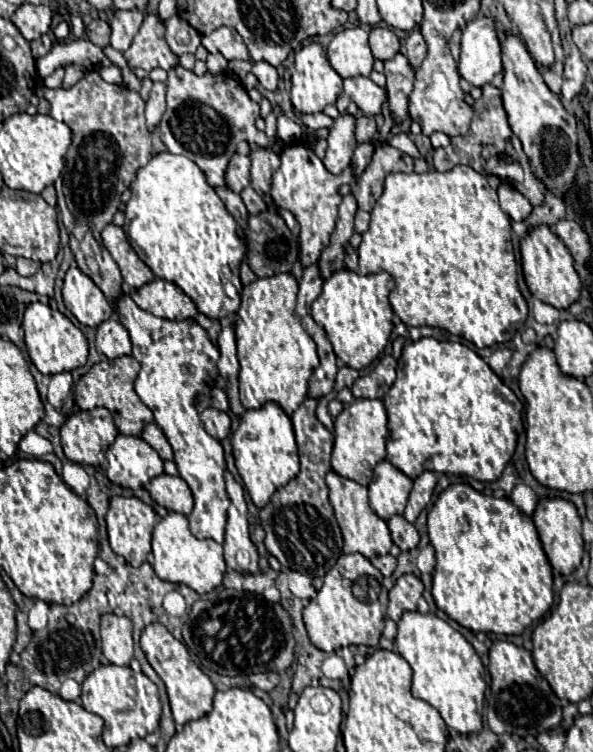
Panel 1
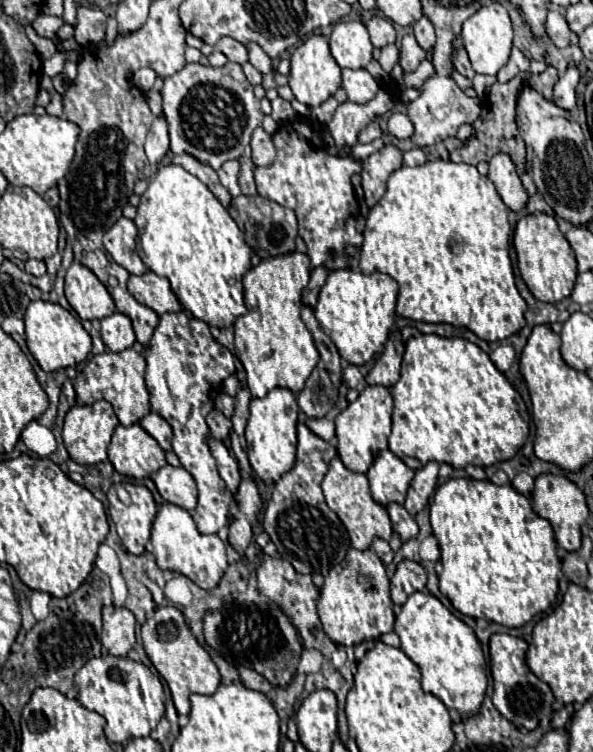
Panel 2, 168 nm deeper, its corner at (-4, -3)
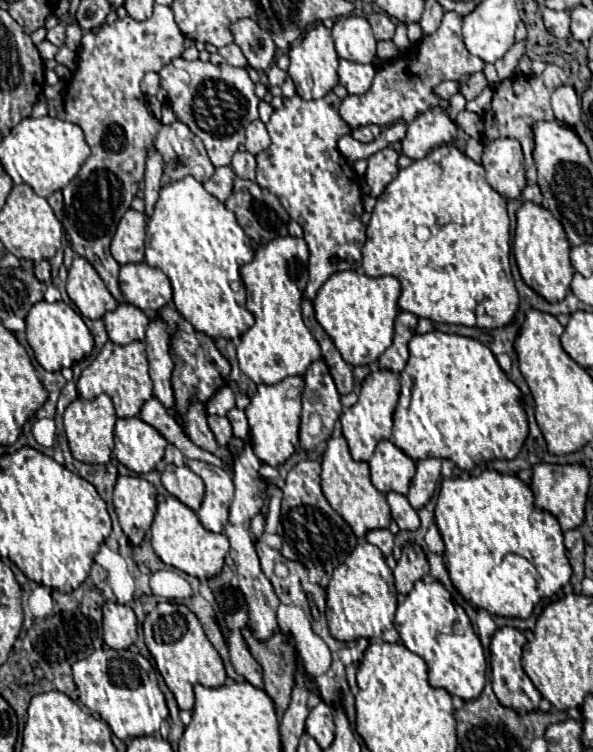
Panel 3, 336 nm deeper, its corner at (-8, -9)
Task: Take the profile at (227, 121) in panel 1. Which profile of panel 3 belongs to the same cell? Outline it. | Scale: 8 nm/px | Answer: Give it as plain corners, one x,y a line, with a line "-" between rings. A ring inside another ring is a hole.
178,57
160,71
160,85
168,93
168,103
176,119
182,121
194,135
198,135
212,165
230,165
232,155
246,141
246,125
258,119
260,99
254,93
254,83
246,69
238,69
228,63
212,65
210,61
202,63

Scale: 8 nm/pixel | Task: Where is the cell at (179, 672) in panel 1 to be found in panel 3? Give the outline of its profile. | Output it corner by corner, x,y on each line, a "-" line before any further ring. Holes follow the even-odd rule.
164,601
158,603
152,613
148,613
144,621
144,641
148,651
152,653
160,675
164,677
168,689
174,693
178,707
182,711
192,711
194,707
194,693
192,687
196,683
206,685
206,687
222,687
226,681
226,671
222,665
222,659
218,651
210,645
210,641
204,635
204,629
196,615
180,603
-
184,629
184,635
182,635

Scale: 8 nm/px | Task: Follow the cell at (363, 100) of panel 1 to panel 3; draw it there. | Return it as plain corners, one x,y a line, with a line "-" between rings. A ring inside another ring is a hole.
340,59
340,67
338,67
340,85
344,85
350,95
366,93
372,85
374,75
376,75
374,65
360,65
360,63
350,63

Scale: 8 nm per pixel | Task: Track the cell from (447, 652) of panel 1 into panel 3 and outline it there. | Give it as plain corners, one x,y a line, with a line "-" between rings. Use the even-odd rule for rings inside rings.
418,581
398,605
394,627
400,633
402,645
426,661
428,681
432,687
446,689
462,701
474,701
474,697
484,689
486,655
464,609
454,603
454,615
450,615
450,599
452,597
442,583

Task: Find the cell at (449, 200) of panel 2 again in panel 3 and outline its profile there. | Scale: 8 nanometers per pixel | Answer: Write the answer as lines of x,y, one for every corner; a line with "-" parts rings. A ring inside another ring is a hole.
442,145
436,147
432,153
428,153
424,159
414,161
410,167
400,169
394,181
384,189
384,193
378,197
376,207
372,211
372,219
366,229
366,243
362,249
362,267
368,277
380,277
380,275
392,275
400,281
402,285
402,295
400,295
400,309
414,313
416,317
426,317
434,323
454,323
454,325
466,325
466,327
480,327
480,329
500,329
510,325
516,319
518,313
518,293
514,287
512,271
510,271
510,219
506,213
506,199
496,193
488,181
484,167
470,161
462,151
458,151
454,145
-
424,229
424,235
418,235
418,231

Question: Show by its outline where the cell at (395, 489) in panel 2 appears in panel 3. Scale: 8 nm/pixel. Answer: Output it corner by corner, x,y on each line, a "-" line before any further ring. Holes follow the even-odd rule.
380,441
370,459
372,483
380,493
396,491
400,495
406,495
406,489
414,477
414,465
416,463
392,441

